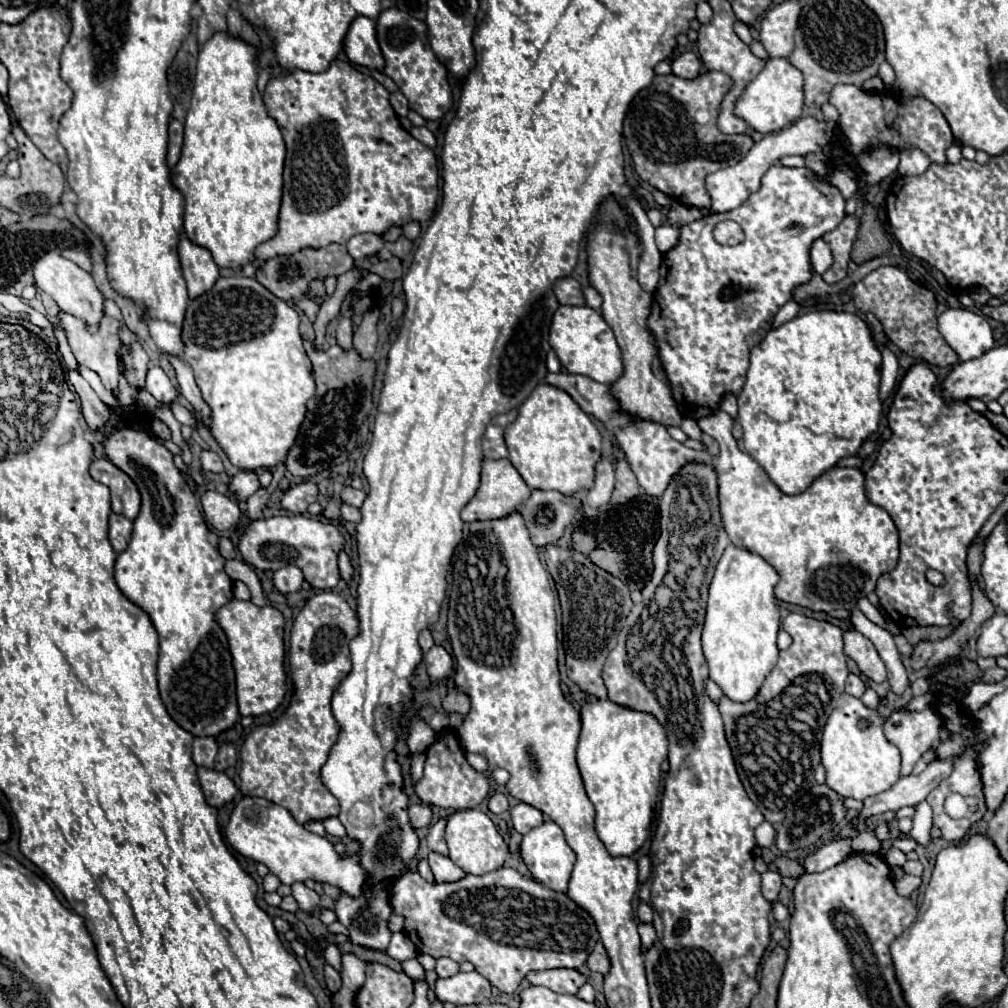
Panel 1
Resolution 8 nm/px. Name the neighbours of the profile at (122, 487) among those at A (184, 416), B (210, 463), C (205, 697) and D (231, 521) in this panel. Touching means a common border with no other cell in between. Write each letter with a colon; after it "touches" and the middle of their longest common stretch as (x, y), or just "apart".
A: apart
B: apart
C: touches (132, 480)
D: apart

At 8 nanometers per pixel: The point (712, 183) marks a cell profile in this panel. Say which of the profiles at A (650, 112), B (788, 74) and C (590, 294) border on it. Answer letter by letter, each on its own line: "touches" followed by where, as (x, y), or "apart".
A: touches (719, 170)
B: touches (783, 128)
C: apart

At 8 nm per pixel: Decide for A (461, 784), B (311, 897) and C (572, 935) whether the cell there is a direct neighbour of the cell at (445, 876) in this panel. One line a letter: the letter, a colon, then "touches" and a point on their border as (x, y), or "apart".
A: apart
B: apart
C: touches (451, 882)

